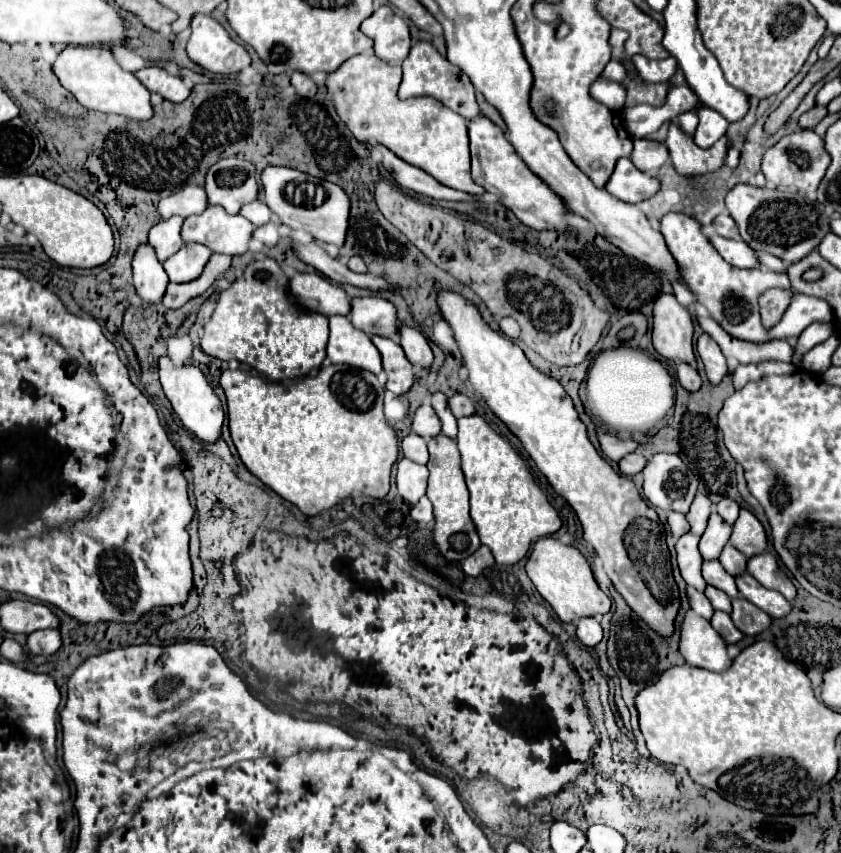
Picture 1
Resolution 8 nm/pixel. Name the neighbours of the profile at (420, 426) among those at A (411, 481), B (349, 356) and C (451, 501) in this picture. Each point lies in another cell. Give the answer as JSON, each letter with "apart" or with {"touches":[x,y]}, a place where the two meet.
{"A":"apart","B":"apart","C":{"touches":[433,436]}}

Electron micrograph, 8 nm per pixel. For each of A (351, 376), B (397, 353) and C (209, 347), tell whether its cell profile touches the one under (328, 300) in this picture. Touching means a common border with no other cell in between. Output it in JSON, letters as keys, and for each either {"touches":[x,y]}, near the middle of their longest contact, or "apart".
{"A":"apart","B":"apart","C":{"touches":[302,305]}}

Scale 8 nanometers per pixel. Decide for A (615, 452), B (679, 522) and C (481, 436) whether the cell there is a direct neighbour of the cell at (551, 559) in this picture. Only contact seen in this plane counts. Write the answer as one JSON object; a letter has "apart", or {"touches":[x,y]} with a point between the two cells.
{"A":"apart","B":"apart","C":{"touches":[539,538]}}

